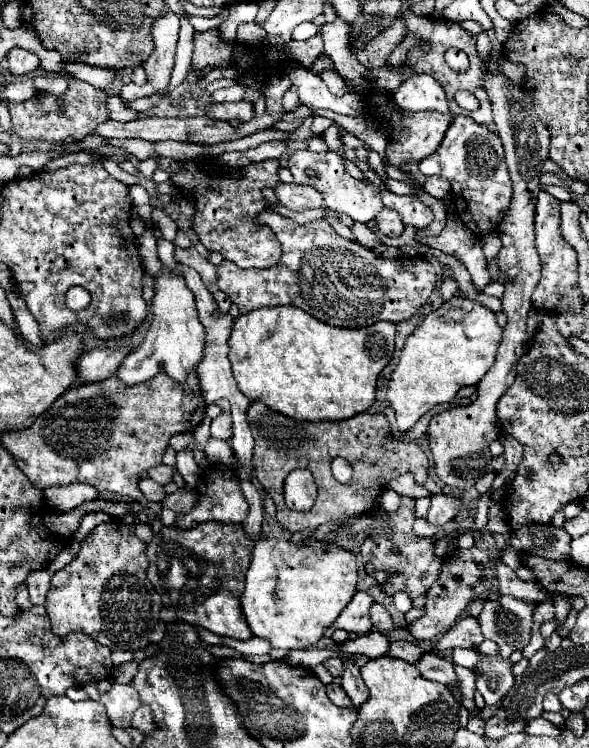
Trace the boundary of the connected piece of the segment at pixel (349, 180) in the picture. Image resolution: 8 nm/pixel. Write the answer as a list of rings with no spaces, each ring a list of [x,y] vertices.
[[[296,151],[296,153],[292,153],[292,157],[288,161],[288,169],[294,175],[294,183],[310,185],[316,191],[320,191],[326,207],[336,213],[346,213],[352,219],[374,219],[376,213],[384,207],[382,197],[380,197],[380,189],[374,183],[354,179],[346,171],[344,159],[334,151],[326,151],[326,153]]]

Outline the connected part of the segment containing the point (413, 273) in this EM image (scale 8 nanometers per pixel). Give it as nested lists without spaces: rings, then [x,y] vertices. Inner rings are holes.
[[[268,209],[260,213],[260,221],[268,221],[268,227],[282,243],[282,255],[286,259],[260,271],[244,271],[228,261],[216,269],[220,291],[238,305],[240,313],[250,313],[258,307],[294,305],[332,327],[358,329],[378,321],[400,323],[410,319],[436,287],[438,275],[426,257],[376,257],[364,245],[342,239],[324,219],[298,225]]]

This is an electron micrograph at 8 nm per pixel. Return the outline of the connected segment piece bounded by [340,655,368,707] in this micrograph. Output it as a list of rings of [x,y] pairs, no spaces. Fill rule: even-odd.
[[[340,655],[340,659],[346,663],[346,669],[342,675],[342,687],[350,695],[354,707],[360,707],[360,703],[368,701],[368,689],[360,677],[360,669],[358,669],[358,665],[352,663],[352,659],[354,659],[352,655]]]

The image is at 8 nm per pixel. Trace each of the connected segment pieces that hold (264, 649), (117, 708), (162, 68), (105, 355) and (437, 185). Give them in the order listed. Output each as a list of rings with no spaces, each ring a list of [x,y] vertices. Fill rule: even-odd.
[[[252,637],[250,641],[236,641],[236,639],[228,639],[226,643],[228,647],[236,649],[242,657],[252,657],[252,655],[266,655],[270,653],[270,643],[266,639],[260,639],[260,637]]]
[[[114,683],[112,689],[102,695],[100,701],[102,701],[102,705],[106,705],[110,723],[114,727],[134,731],[132,717],[134,717],[134,711],[138,707],[138,697],[136,697],[136,689],[132,685]]]
[[[168,11],[166,15],[158,17],[152,27],[154,37],[154,51],[144,61],[144,71],[148,75],[148,81],[144,85],[126,85],[120,93],[122,99],[142,99],[150,95],[162,95],[170,83],[170,75],[174,69],[174,53],[176,53],[176,41],[178,41],[178,29],[180,19]]]
[[[132,347],[94,349],[90,353],[84,353],[78,361],[78,385],[88,381],[100,381],[114,375],[130,351]]]
[[[426,177],[422,187],[428,195],[434,195],[438,199],[448,197],[448,193],[450,193],[450,183],[444,177]]]

